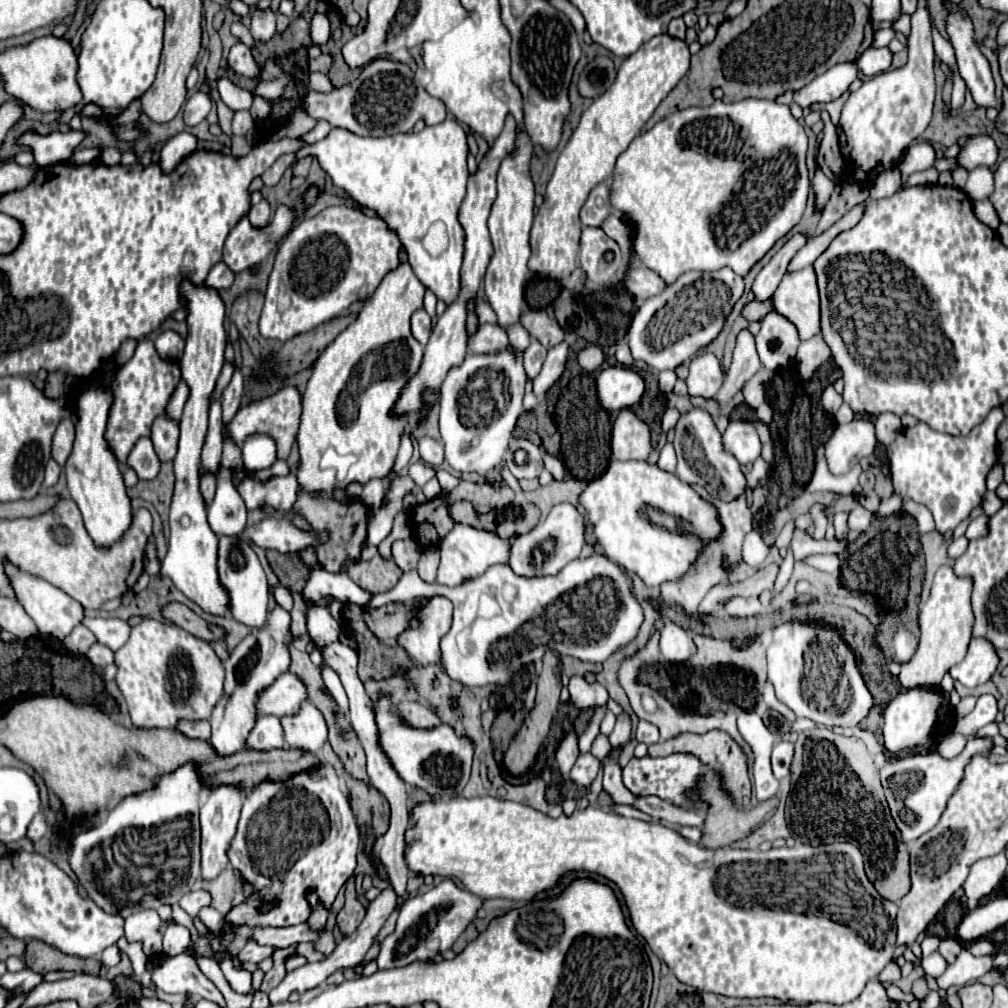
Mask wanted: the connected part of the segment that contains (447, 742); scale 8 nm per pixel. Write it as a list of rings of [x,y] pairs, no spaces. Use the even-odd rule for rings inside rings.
[[[379,693],[377,701],[373,703],[373,709],[379,747],[391,761],[397,775],[407,785],[423,789],[425,793],[437,799],[459,797],[463,793],[471,775],[471,761],[475,753],[475,743],[467,735],[457,735],[457,731],[447,723],[441,723],[431,729],[417,729],[407,725],[403,717],[397,713],[389,693]]]

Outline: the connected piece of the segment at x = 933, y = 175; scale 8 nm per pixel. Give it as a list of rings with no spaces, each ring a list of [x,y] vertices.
[[[927,169],[927,171],[919,171],[907,177],[907,185],[935,185],[937,183],[937,169]]]

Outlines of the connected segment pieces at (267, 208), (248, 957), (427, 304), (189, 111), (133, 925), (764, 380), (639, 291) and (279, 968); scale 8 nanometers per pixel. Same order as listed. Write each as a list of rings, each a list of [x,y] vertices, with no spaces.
[[[261,199],[257,205],[251,207],[249,211],[249,221],[255,229],[265,229],[271,223],[271,205],[267,199]]]
[[[249,941],[249,943],[245,945],[245,949],[239,953],[239,959],[241,959],[241,961],[253,961],[253,963],[259,963],[261,959],[271,957],[271,953],[273,953],[273,947],[255,945],[255,941]]]
[[[426,290],[425,295],[424,295],[424,308],[428,312],[428,314],[431,317],[432,320],[432,325],[431,328],[434,328],[436,325],[436,322],[438,320],[438,317],[436,315],[436,304],[438,302],[437,297],[430,291]]]
[[[195,91],[195,93],[187,99],[187,103],[185,103],[185,113],[183,113],[185,123],[187,123],[187,125],[197,125],[197,123],[201,123],[201,121],[209,115],[209,111],[211,111],[209,93],[205,93],[205,91]]]
[[[143,909],[125,919],[125,937],[129,943],[141,943],[145,955],[159,955],[163,951],[163,921],[153,909]]]
[[[759,369],[759,371],[757,371],[757,373],[743,385],[741,393],[743,393],[745,401],[747,401],[753,409],[757,409],[757,407],[765,401],[767,385],[771,383],[771,379],[773,379],[773,373],[771,373],[771,371],[767,371],[767,369]]]
[[[631,261],[625,273],[625,287],[635,299],[647,299],[661,293],[665,283],[657,273],[651,273],[651,269],[643,269],[639,261]]]
[[[275,949],[273,953],[273,967],[267,971],[263,983],[261,983],[261,991],[269,993],[273,987],[277,987],[281,983],[281,979],[285,977],[285,959],[291,955],[291,949]]]

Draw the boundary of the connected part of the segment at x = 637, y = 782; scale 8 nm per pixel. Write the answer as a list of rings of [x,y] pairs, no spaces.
[[[673,753],[669,757],[649,757],[649,755],[645,755],[641,759],[633,757],[625,765],[625,769],[623,769],[623,783],[625,783],[625,787],[635,797],[655,795],[659,799],[671,801],[677,807],[685,807],[685,809],[695,809],[695,811],[707,813],[709,805],[697,793],[697,787],[699,787],[701,777],[703,777],[703,765],[691,753]]]

